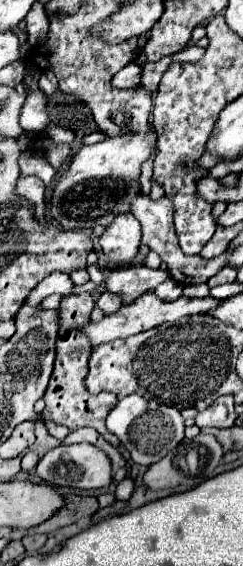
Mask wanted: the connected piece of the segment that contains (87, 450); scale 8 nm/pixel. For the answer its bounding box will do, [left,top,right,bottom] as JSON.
[36,443,112,489]

